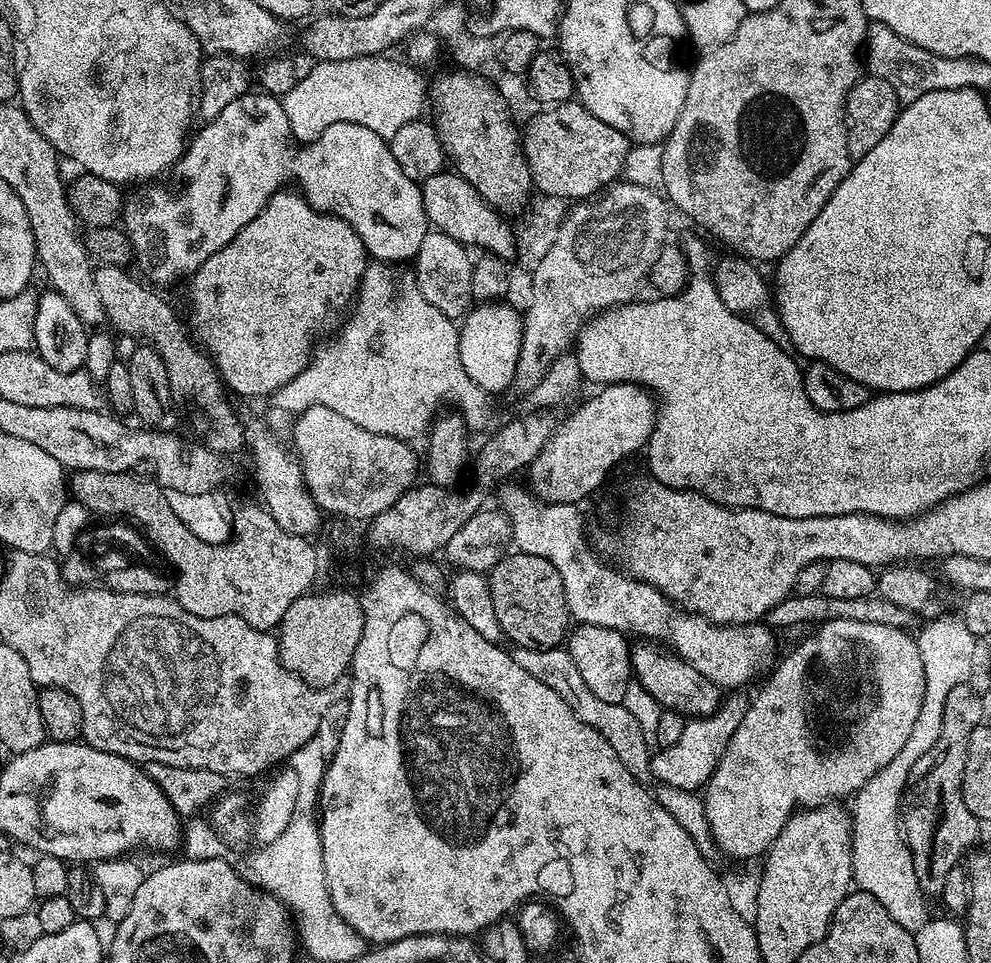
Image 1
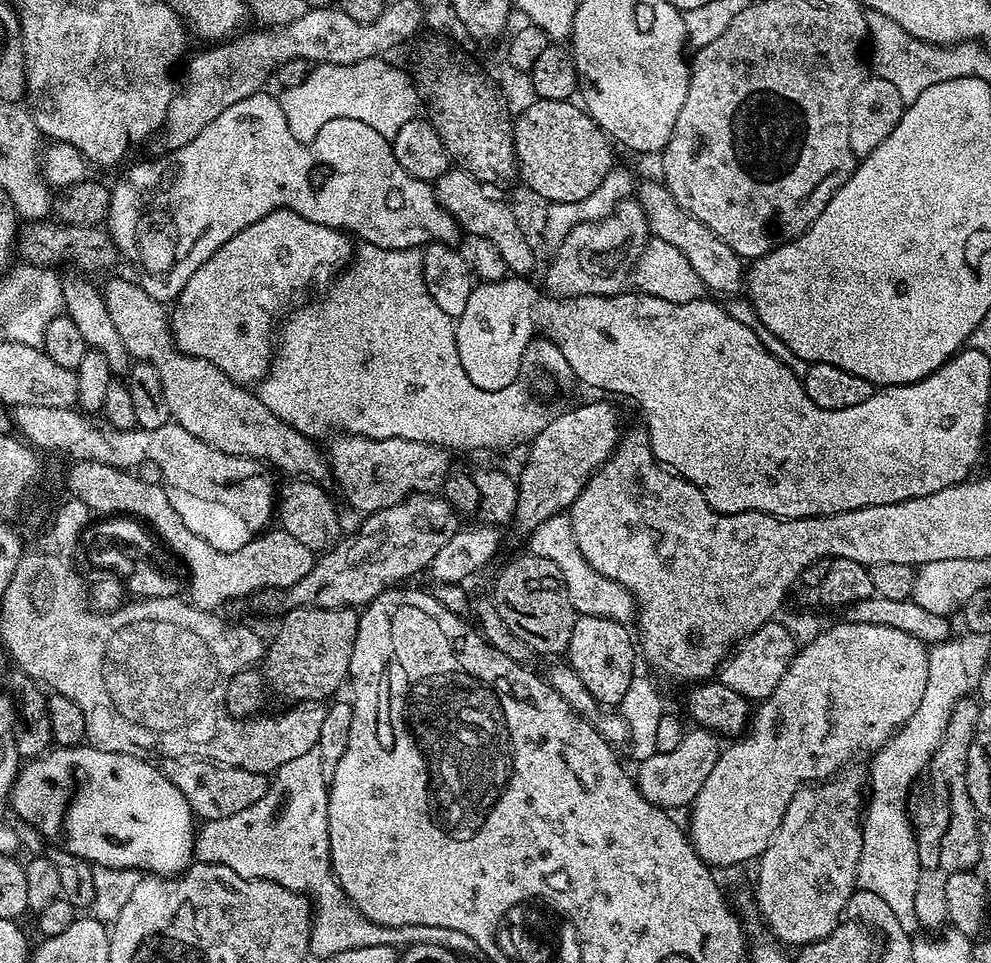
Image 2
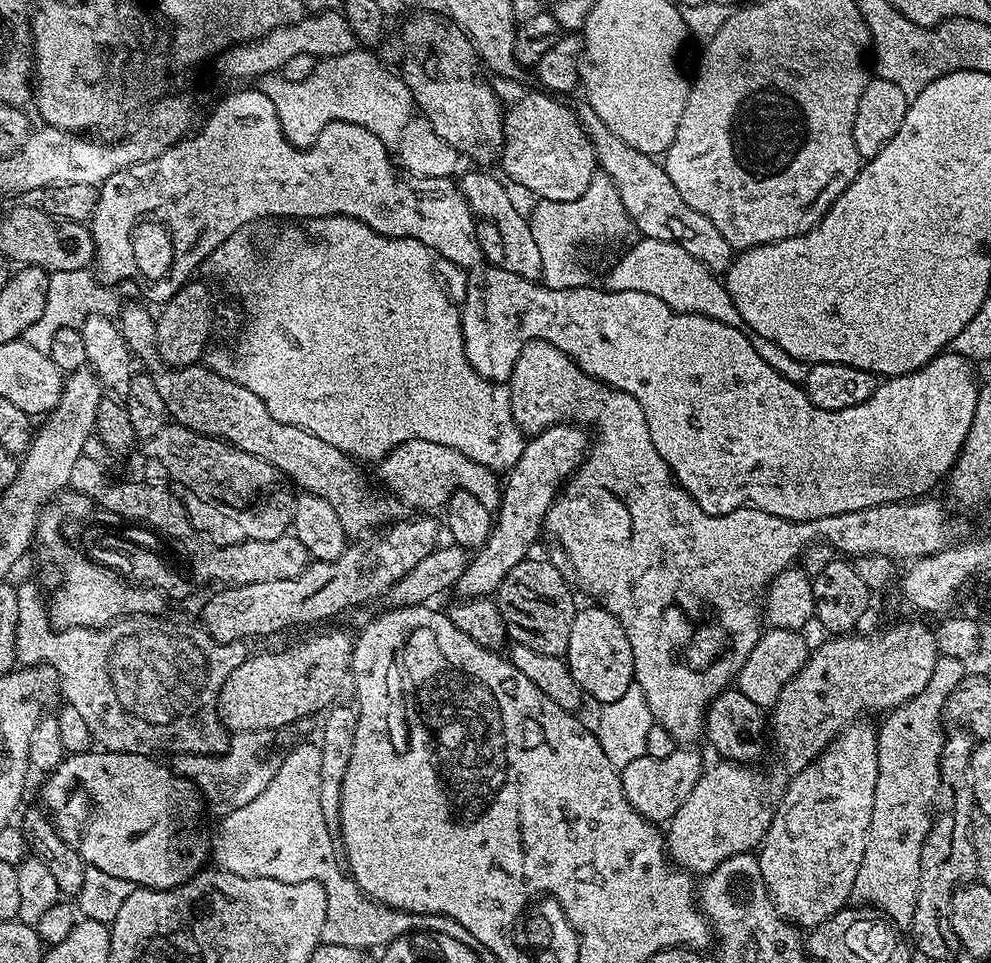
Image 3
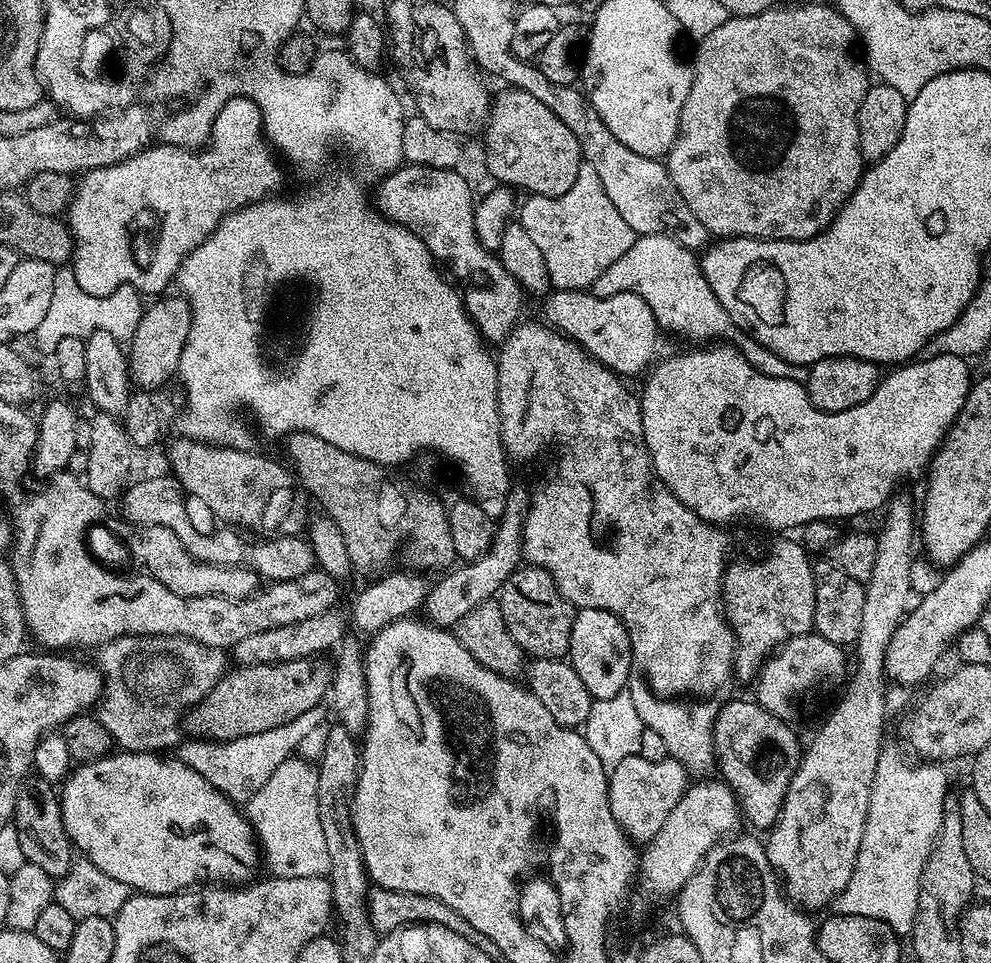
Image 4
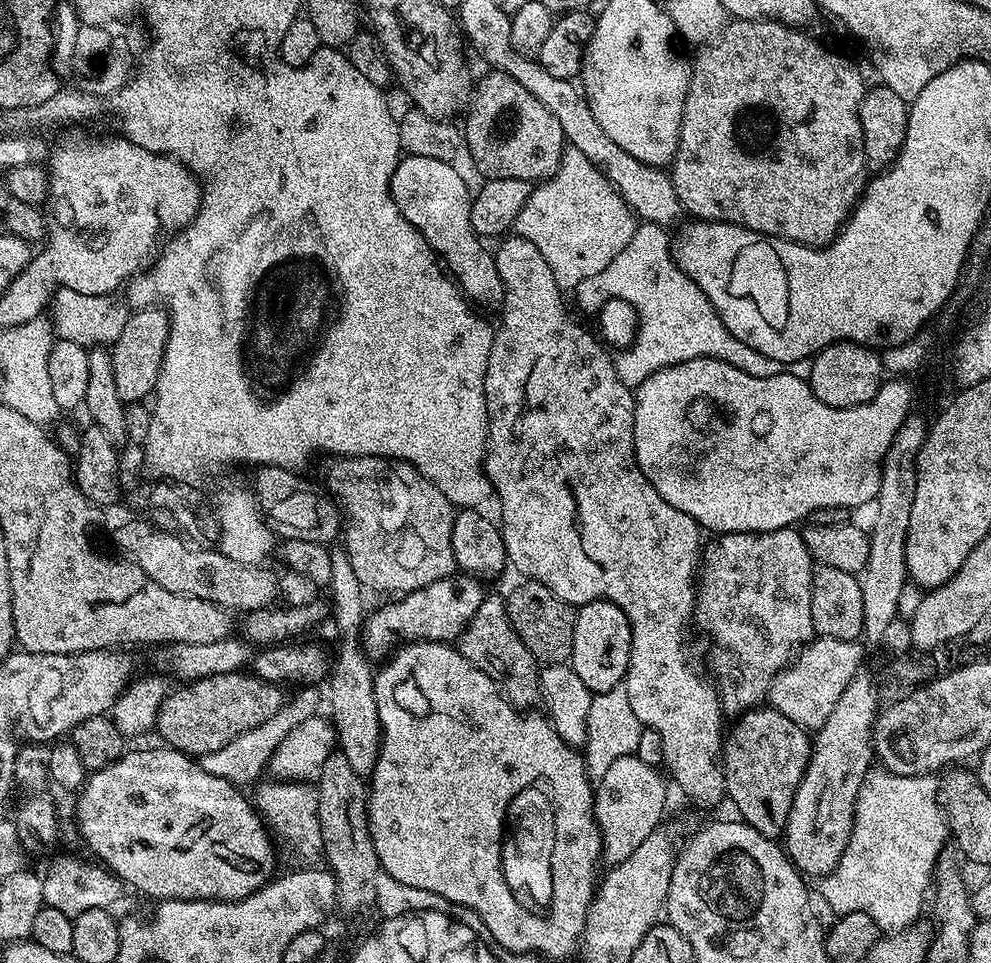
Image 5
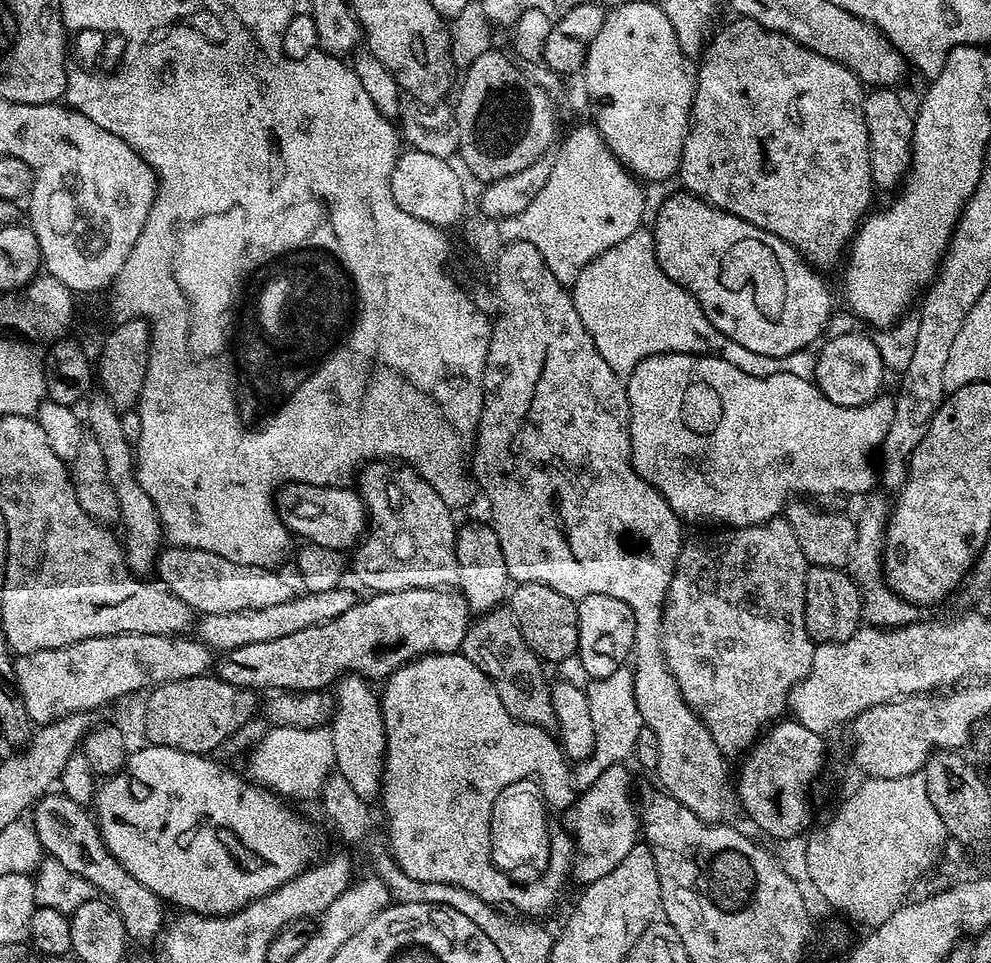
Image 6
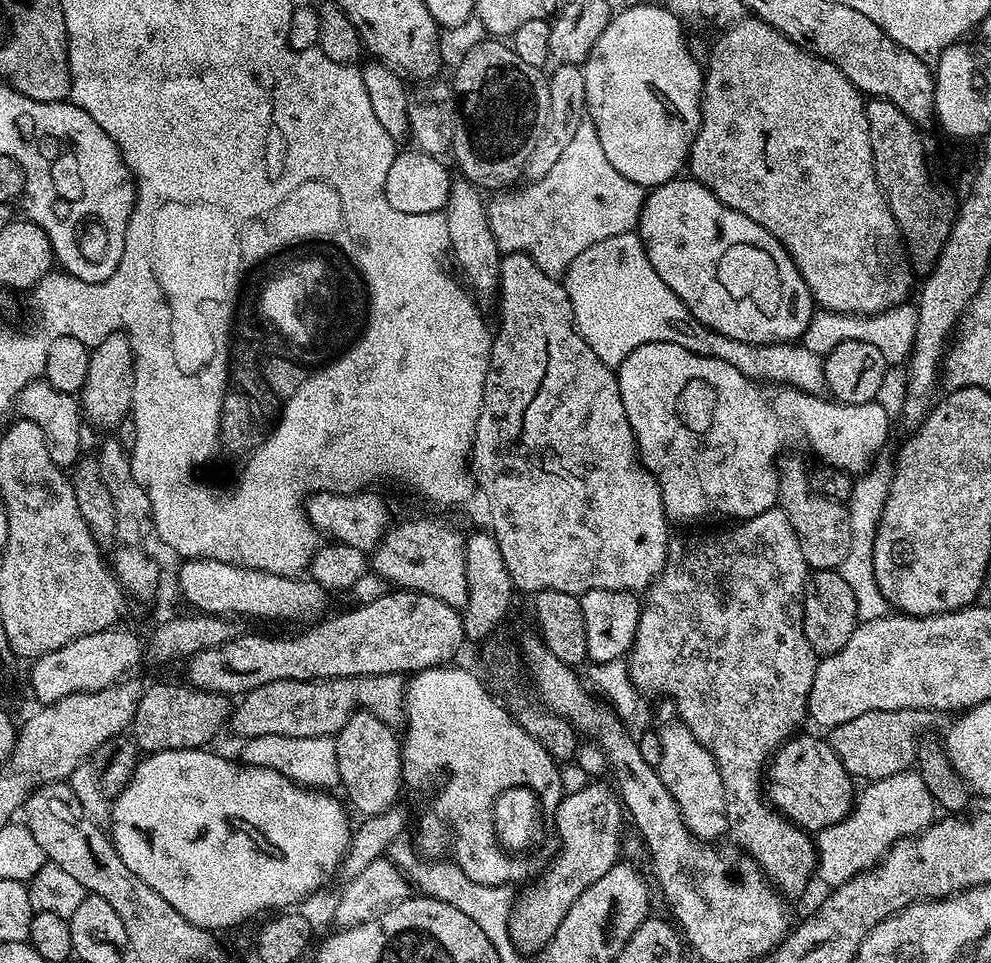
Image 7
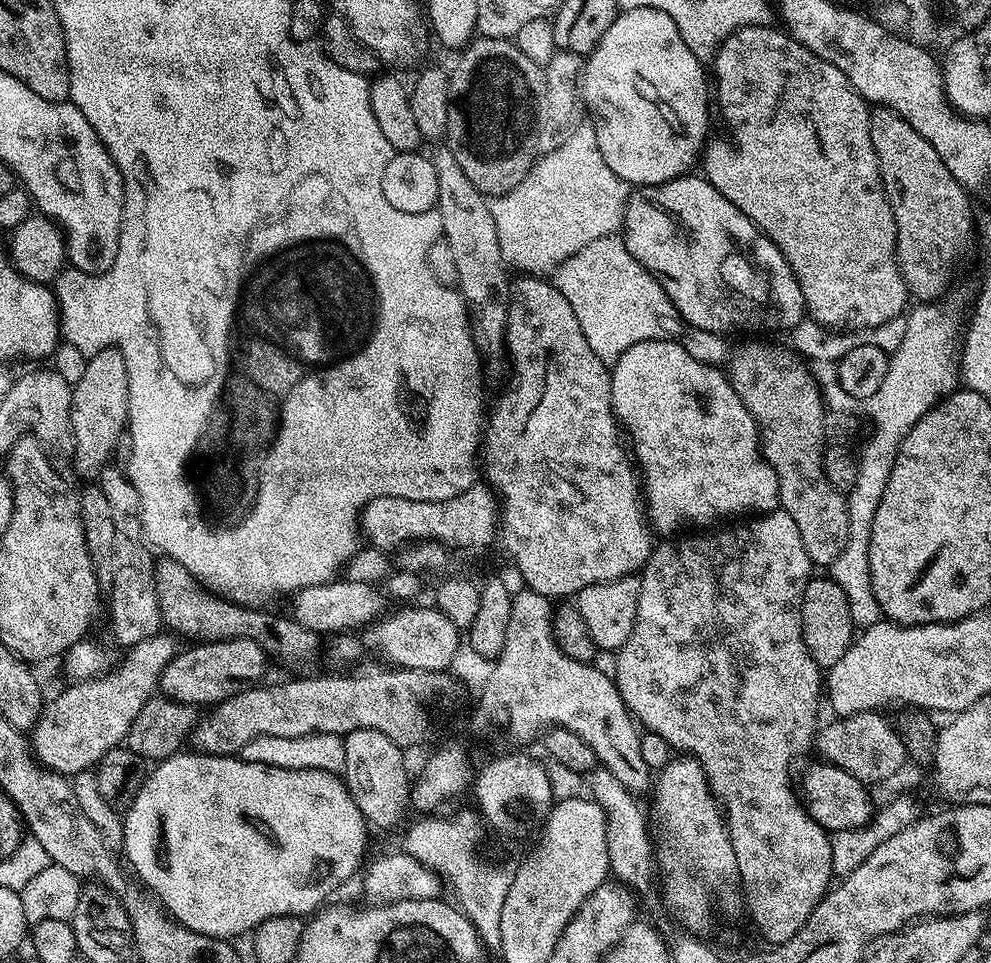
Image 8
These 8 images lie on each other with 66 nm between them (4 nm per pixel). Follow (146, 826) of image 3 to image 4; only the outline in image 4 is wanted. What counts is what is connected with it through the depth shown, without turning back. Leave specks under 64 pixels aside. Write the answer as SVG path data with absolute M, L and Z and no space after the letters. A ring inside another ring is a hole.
M120 750L115 754L103 756L101 760L73 767L69 772L67 780L62 784L64 792L62 790L59 793L62 822L65 823L66 834L69 835L73 845L79 851L80 848L84 851L81 852L83 859L94 862L94 866L98 866L98 870L102 870L102 874L110 874L110 878L118 878L118 882L128 885L129 889L150 896L172 896L176 892L183 892L203 885L205 882L219 882L225 886L243 886L255 881L258 876L256 867L261 867L262 864L262 853L247 815L241 809L239 812L236 809L239 807L233 801L227 800L217 788L210 786L210 782L206 782L206 778L202 778L202 774L194 774L194 770L190 770L190 766L186 766L178 759L163 760L162 757L163 755L154 752Z

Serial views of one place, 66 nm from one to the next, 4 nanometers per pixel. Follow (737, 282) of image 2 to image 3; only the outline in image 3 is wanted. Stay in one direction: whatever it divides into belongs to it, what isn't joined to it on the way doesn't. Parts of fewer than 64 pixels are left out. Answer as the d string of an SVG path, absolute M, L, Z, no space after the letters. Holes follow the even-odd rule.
M587 102L575 105L574 111L594 146L599 171L614 182L633 229L640 232L643 239L674 242L674 246L682 246L686 254L694 254L694 258L698 258L698 262L705 264L713 274L727 272L734 259L730 242L718 234L718 226L714 226L706 214L698 214L694 206L689 206L683 200L674 182L670 182L670 174L666 174L663 163L622 142L622 138L618 138L618 134L614 134L614 130L610 130L610 126L606 126L598 114L594 114Z

